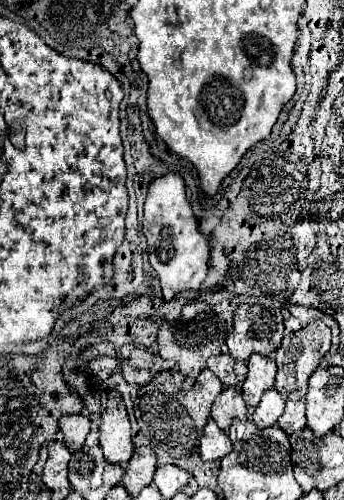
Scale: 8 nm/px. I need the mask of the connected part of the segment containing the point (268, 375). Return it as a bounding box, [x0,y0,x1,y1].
[241,354,277,406]

